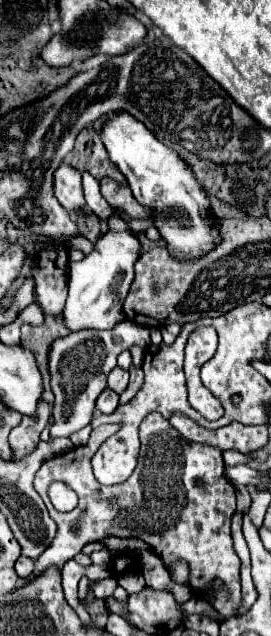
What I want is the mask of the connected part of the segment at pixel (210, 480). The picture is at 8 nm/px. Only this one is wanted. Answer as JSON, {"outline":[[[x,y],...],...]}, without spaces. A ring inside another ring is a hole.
{"outline":[[[152,412],[140,424],[142,444],[134,476],[116,486],[102,486],[92,474],[90,458],[114,430],[116,424],[94,428],[86,446],[72,448],[46,460],[36,472],[34,488],[58,524],[58,532],[52,544],[36,558],[32,574],[36,576],[52,564],[62,568],[62,564],[74,558],[84,544],[102,540],[104,536],[138,536],[146,540],[166,564],[176,558],[186,560],[190,564],[190,586],[198,596],[204,596],[210,582],[220,578],[224,584],[216,590],[212,606],[222,618],[230,618],[240,604],[240,558],[232,548],[230,536],[230,520],[236,512],[236,488],[224,476],[222,452],[184,440],[166,418]],[[198,478],[204,480],[204,488],[196,486]],[[52,480],[62,480],[78,494],[80,504],[72,512],[56,512],[56,508],[52,508],[48,500],[48,486]],[[76,520],[80,522],[78,532],[74,532]]]}

